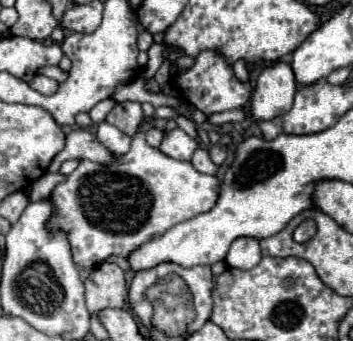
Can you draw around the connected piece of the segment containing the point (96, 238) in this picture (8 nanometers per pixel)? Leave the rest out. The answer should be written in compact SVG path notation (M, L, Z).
M138 129L132 139L132 149L126 155L122 155L106 165L82 159L78 163L78 167L66 177L66 181L62 181L54 187L54 191L48 197L54 211L46 223L46 229L64 231L68 237L68 243L72 247L74 263L78 267L90 269L90 267L100 265L110 255L128 257L136 247L166 233L176 223L182 223L186 219L192 219L200 213L210 211L218 199L218 193L220 193L220 183L214 175L198 173L192 167L192 163L176 161L176 159L164 155L160 149L150 147L146 143L144 131Z

